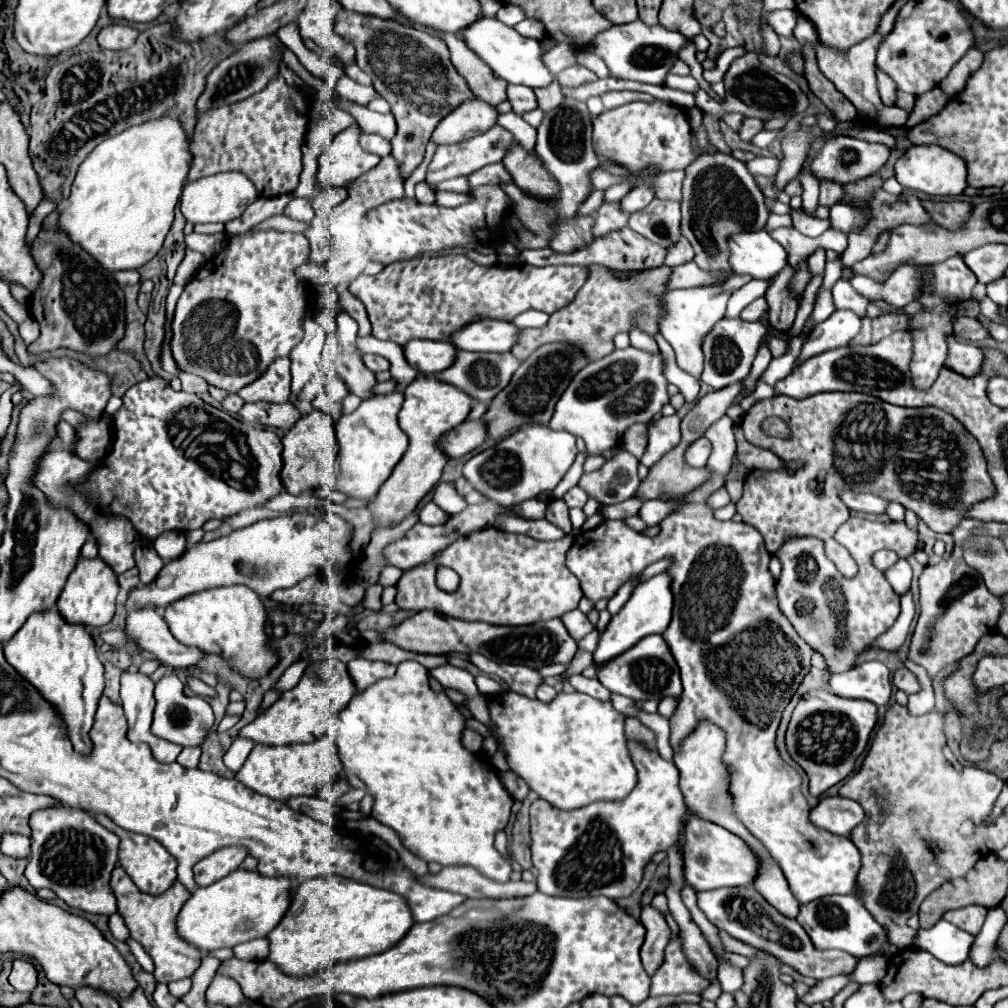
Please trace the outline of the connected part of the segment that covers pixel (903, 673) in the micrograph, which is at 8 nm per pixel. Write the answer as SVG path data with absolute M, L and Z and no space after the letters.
M906 667L896 669L892 681L894 681L894 685L896 685L898 689L902 689L902 691L906 691L906 693L916 693L916 691L922 689L918 677L916 677L912 671L908 671Z

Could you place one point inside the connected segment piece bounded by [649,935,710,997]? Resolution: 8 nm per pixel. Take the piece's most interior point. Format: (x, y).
(676, 975)

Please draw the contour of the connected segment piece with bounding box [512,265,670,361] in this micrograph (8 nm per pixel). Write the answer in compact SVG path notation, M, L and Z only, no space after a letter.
M590 265L590 277L584 283L584 287L578 291L576 299L550 315L550 321L542 329L522 329L518 343L514 345L512 353L518 359L526 359L544 343L572 343L580 347L592 361L602 359L612 351L612 339L616 333L630 331L632 325L638 325L642 331L648 335L654 335L658 331L658 315L660 315L660 299L666 291L666 281L668 281L668 267L656 267L642 271L634 275L634 279L622 281L612 275L608 267L602 265Z

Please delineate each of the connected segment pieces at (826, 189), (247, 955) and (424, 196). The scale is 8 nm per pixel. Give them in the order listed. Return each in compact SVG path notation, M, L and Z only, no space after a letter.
M822 181L820 183L820 205L832 207L834 203L838 203L842 199L842 195L844 195L842 185L838 185L834 181Z
M254 939L254 941L238 945L236 949L238 949L236 957L244 959L244 961L264 961L268 957L270 943L268 943L268 939Z
M422 181L422 183L416 185L416 199L420 203L434 203L436 201L436 193Z

